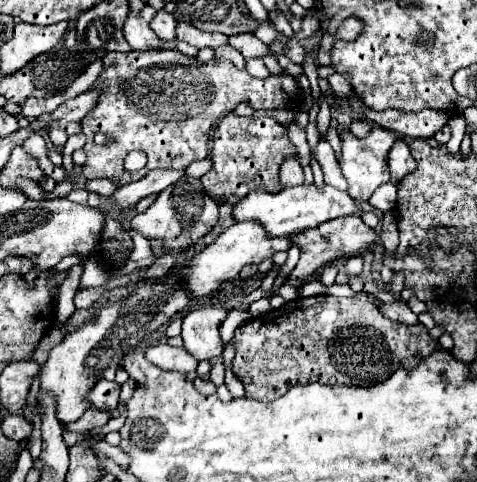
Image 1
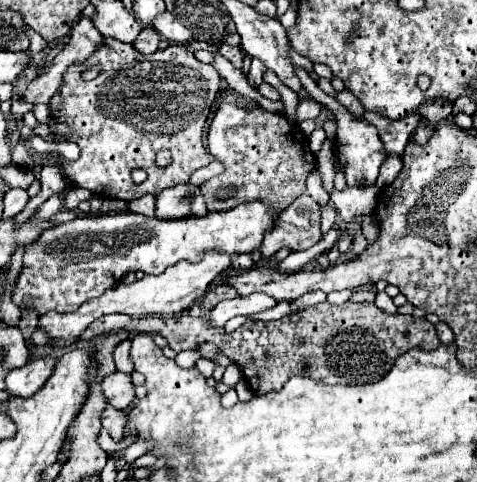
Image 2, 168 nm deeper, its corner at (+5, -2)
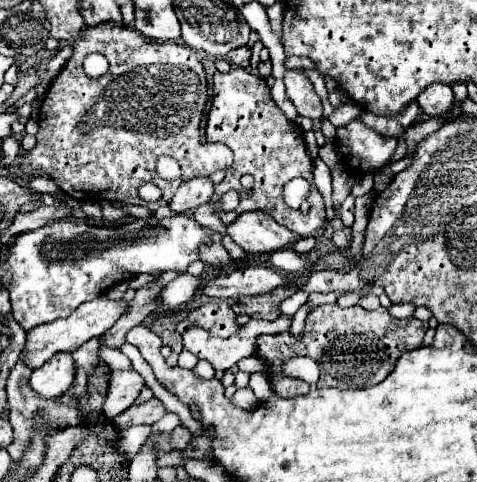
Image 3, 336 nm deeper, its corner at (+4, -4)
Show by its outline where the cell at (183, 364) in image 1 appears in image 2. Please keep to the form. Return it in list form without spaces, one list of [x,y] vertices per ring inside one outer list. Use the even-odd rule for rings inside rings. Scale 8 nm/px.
[[[184,350],[184,352],[180,352],[180,354],[176,356],[176,364],[178,364],[180,368],[192,368],[198,358],[200,358],[200,354],[198,354],[196,350]]]

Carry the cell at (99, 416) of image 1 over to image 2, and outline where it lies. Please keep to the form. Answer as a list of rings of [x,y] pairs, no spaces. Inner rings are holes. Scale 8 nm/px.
[[[108,406],[102,414],[102,426],[110,432],[110,436],[114,438],[114,442],[122,440],[124,434],[124,426],[128,422],[128,414],[124,414],[122,410],[116,410],[112,406]]]

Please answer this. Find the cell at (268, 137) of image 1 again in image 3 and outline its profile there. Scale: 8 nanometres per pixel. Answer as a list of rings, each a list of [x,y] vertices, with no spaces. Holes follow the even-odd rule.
[[[231,68],[231,72],[221,74],[217,72],[213,76],[213,106],[207,116],[207,130],[205,130],[207,140],[211,142],[223,142],[225,146],[231,148],[235,154],[233,164],[227,168],[227,176],[221,184],[215,184],[215,194],[211,198],[211,204],[215,204],[223,192],[227,190],[237,190],[241,196],[241,204],[235,212],[217,212],[219,218],[225,224],[231,224],[237,216],[243,212],[253,212],[253,210],[263,210],[269,216],[273,216],[279,224],[287,226],[289,230],[297,232],[299,236],[313,236],[315,230],[323,228],[325,224],[325,202],[321,192],[313,184],[313,158],[307,150],[307,144],[291,120],[285,118],[285,114],[277,108],[277,104],[269,96],[269,88],[263,78],[243,70],[243,68]],[[251,174],[253,176],[253,188],[245,190],[241,186],[241,176]],[[291,178],[305,178],[311,184],[309,192],[309,212],[293,210],[283,202],[281,190],[283,184],[289,182]]]

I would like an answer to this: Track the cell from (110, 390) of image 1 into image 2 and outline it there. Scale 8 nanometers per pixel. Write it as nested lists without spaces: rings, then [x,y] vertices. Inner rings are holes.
[[[114,372],[110,374],[104,382],[102,382],[104,394],[108,398],[108,402],[118,408],[124,410],[128,408],[128,404],[134,400],[134,384],[132,384],[132,376],[124,374],[124,372]]]

